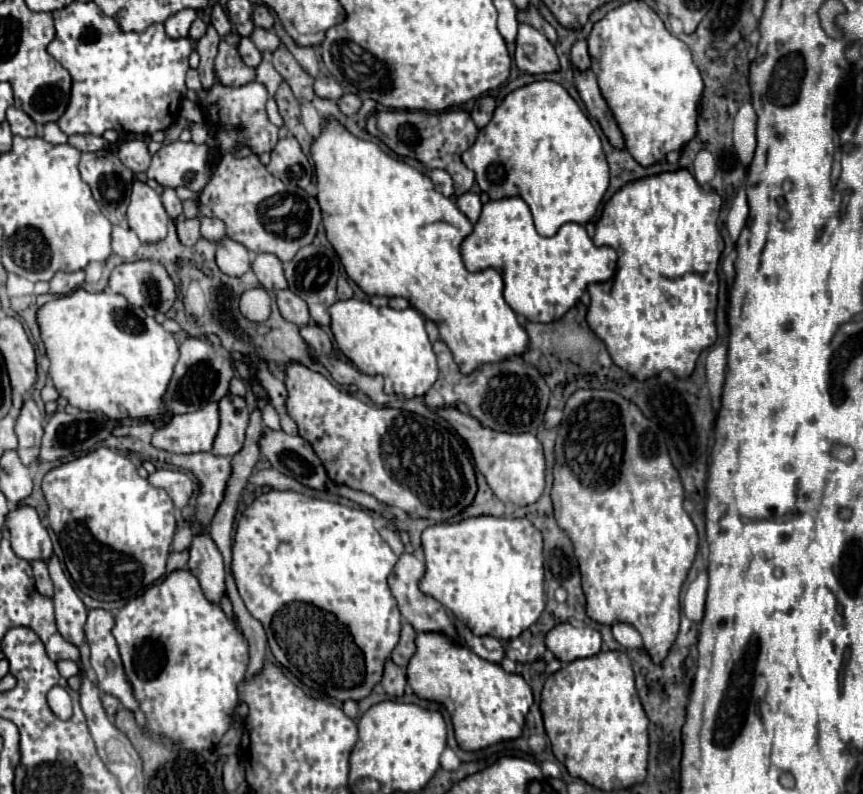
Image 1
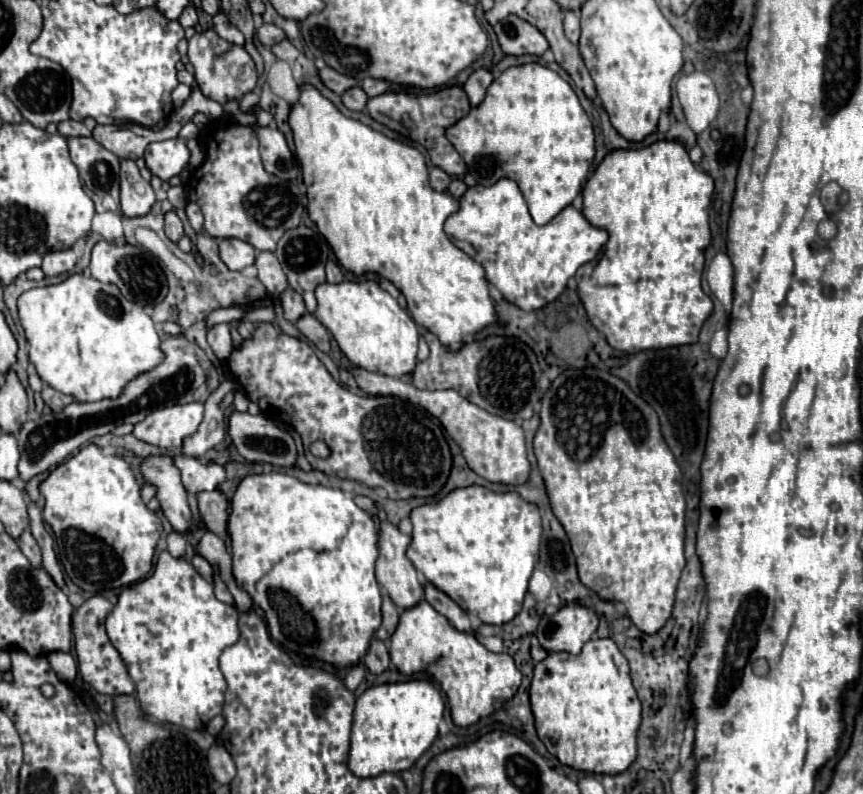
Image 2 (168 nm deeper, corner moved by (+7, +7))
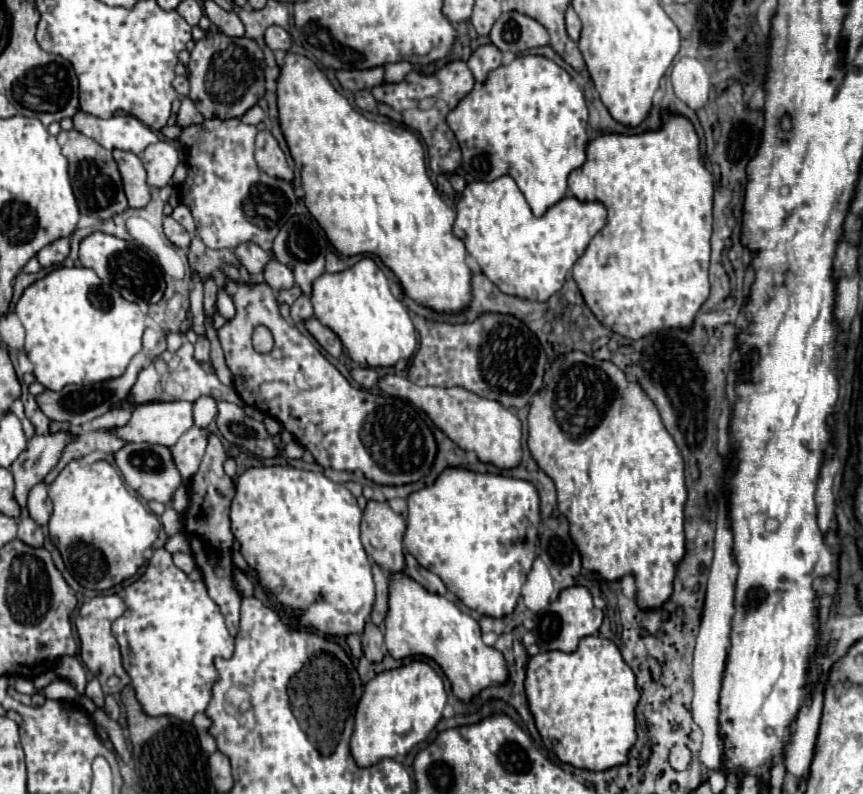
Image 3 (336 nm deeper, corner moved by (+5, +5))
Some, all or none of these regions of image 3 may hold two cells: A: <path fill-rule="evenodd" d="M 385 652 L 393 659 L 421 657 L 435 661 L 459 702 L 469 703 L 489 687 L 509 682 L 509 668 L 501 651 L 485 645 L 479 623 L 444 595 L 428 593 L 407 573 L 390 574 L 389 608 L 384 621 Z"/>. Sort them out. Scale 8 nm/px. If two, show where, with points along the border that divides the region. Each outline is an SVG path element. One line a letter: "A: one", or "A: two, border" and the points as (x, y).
A: one

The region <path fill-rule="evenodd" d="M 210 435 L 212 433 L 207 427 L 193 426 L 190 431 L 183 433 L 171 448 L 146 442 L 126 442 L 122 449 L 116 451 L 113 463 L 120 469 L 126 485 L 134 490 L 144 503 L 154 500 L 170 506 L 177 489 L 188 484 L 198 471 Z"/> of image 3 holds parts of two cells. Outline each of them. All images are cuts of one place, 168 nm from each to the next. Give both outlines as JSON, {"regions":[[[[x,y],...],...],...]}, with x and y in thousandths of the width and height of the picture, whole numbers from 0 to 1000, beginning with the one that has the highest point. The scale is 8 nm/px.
{"regions":[[[[224,537],[220,543],[216,543],[200,563],[197,564],[199,578],[207,596],[212,602],[213,610],[218,610],[221,601],[229,593],[238,567],[240,564],[242,549],[240,538]]],[[[146,557],[141,565],[133,571],[131,583],[139,591],[146,611],[155,617],[167,634],[176,630],[197,637],[205,616],[213,611],[207,591],[199,578],[197,564],[169,557]]]]}

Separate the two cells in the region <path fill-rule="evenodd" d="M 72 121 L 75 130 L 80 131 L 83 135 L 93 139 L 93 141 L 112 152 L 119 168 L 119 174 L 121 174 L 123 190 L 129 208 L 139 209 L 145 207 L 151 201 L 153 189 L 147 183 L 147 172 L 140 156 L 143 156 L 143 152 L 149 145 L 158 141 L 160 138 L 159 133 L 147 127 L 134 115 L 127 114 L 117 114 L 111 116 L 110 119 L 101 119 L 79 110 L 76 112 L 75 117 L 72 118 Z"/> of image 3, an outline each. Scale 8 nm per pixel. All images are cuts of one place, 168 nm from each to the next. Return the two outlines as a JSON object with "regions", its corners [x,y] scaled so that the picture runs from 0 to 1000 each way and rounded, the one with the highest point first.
{"regions":[[[[92,139],[83,152],[87,164],[129,191],[151,190],[155,195],[166,196],[168,188],[185,174],[183,166],[155,145],[136,144],[127,150],[117,150]]],[[[133,189],[130,194],[140,219],[149,262],[168,261],[175,253],[177,238],[170,230],[170,217],[165,200],[151,190]]]]}

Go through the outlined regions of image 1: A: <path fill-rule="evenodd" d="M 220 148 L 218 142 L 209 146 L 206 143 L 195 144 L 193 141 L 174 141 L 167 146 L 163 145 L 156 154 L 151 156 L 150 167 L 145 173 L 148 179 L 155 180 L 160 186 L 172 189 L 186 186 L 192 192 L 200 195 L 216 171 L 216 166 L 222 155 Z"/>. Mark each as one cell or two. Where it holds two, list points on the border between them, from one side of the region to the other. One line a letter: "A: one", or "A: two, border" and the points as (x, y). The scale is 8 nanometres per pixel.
A: one

